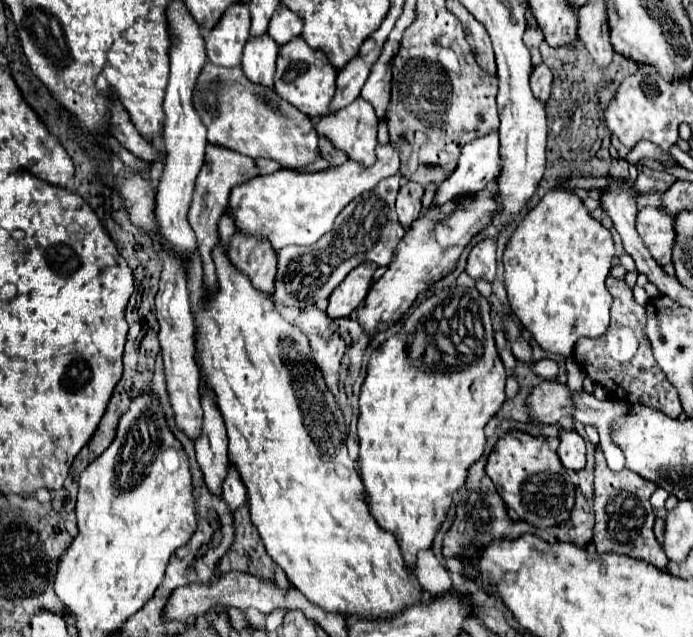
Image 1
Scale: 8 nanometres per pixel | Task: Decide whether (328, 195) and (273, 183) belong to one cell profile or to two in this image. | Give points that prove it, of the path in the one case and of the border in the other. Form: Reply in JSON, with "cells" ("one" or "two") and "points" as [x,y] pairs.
{"cells":"one","points":[[301,197]]}

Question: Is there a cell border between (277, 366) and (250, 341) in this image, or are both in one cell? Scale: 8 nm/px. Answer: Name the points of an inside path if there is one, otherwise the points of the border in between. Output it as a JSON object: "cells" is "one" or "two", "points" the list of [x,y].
{"cells":"one","points":[[274,351]]}

